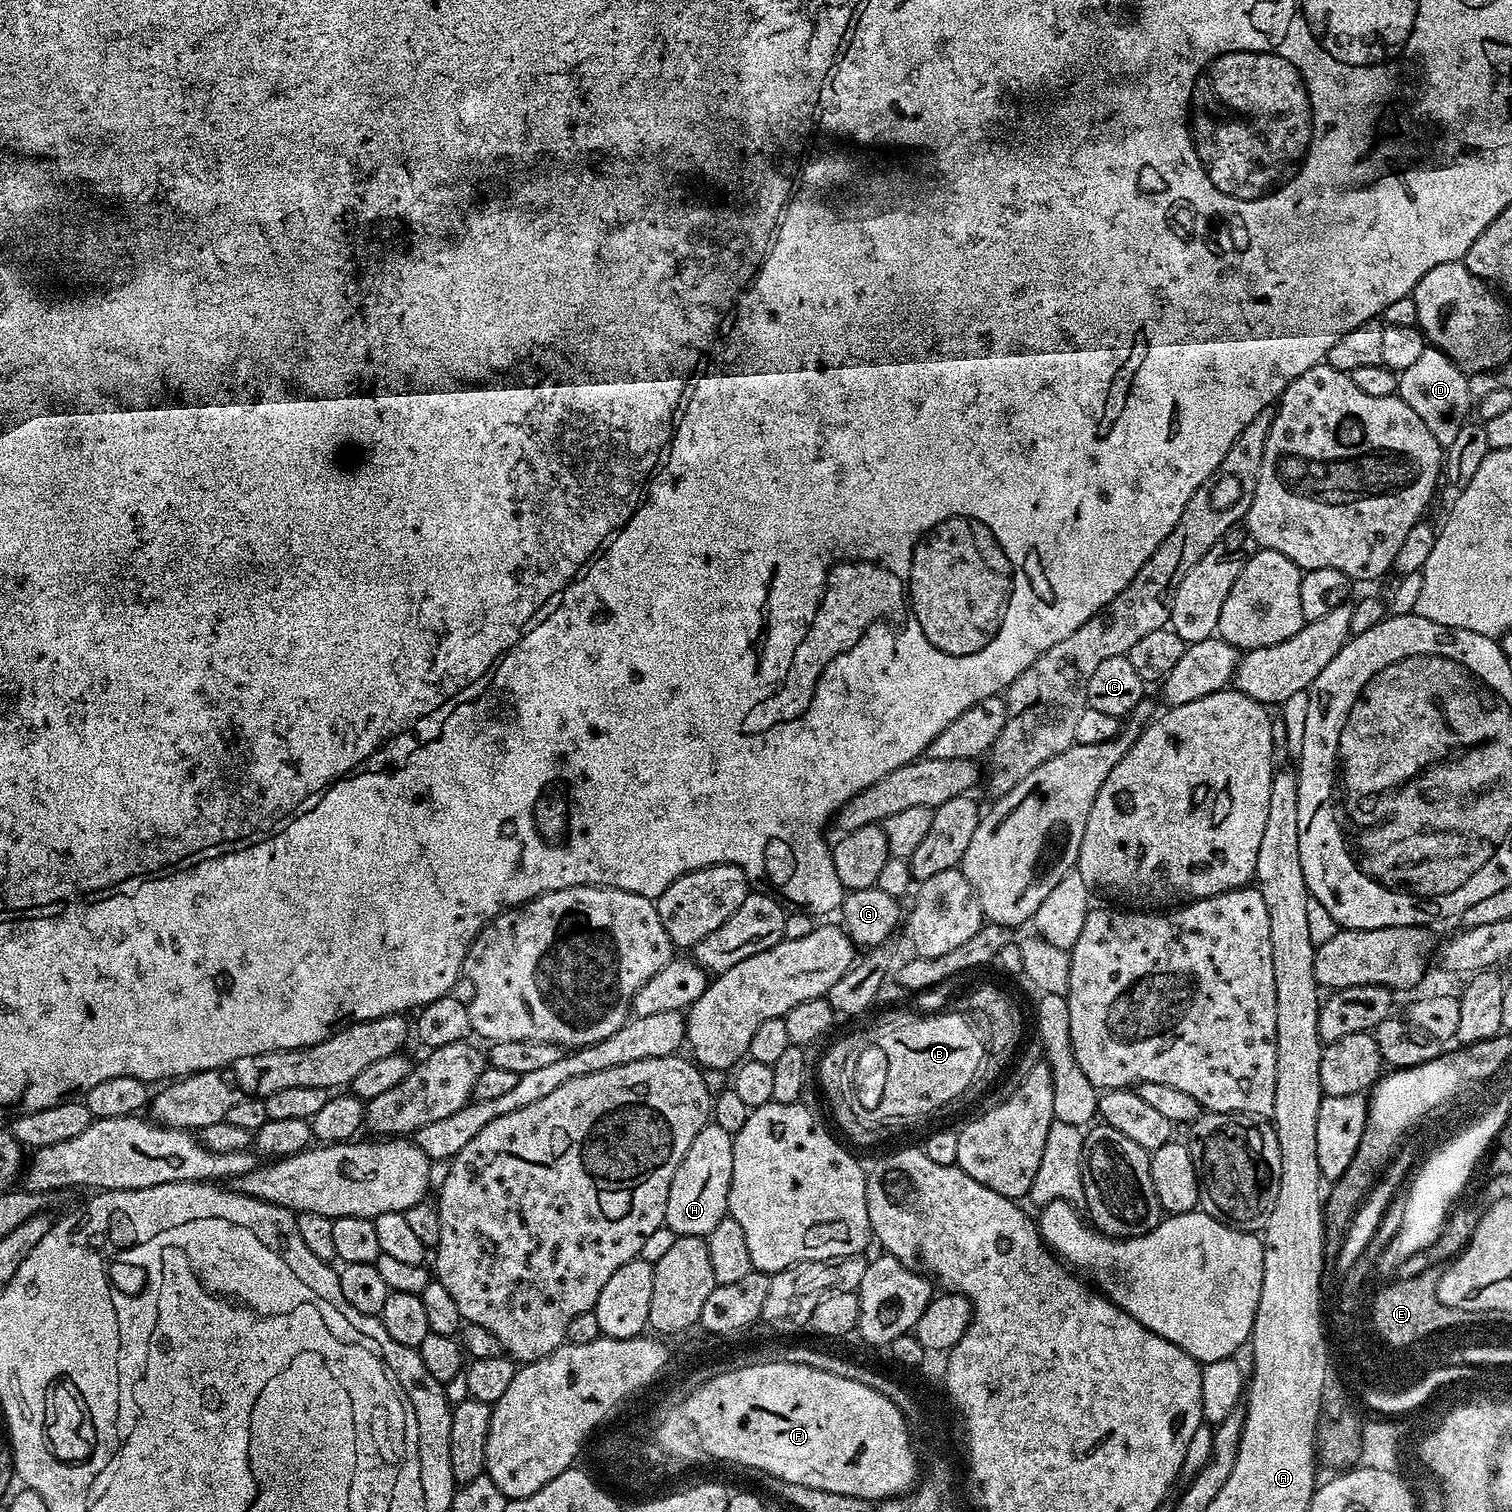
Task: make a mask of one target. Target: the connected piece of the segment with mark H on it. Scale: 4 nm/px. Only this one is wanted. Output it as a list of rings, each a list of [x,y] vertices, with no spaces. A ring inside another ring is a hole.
[[[715,1122],[705,1124],[698,1134],[694,1134],[694,1142],[690,1142],[690,1150],[686,1150],[682,1162],[678,1162],[678,1170],[674,1170],[674,1182],[670,1182],[663,1227],[677,1236],[706,1238],[710,1230],[714,1230],[714,1226],[718,1226],[718,1222],[728,1215],[730,1178],[734,1170],[733,1139]]]

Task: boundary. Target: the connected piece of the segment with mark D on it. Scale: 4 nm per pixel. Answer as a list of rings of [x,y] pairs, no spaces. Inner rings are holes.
[[[1428,346],[1419,356],[1418,362],[1406,366],[1406,370],[1399,373],[1399,378],[1400,400],[1406,402],[1406,406],[1410,406],[1414,414],[1418,414],[1418,418],[1422,418],[1426,430],[1434,434],[1434,442],[1438,442],[1441,449],[1446,450],[1450,442],[1454,442],[1458,430],[1469,423],[1474,408],[1474,399],[1468,389],[1468,376],[1464,369],[1459,368],[1442,350]]]

